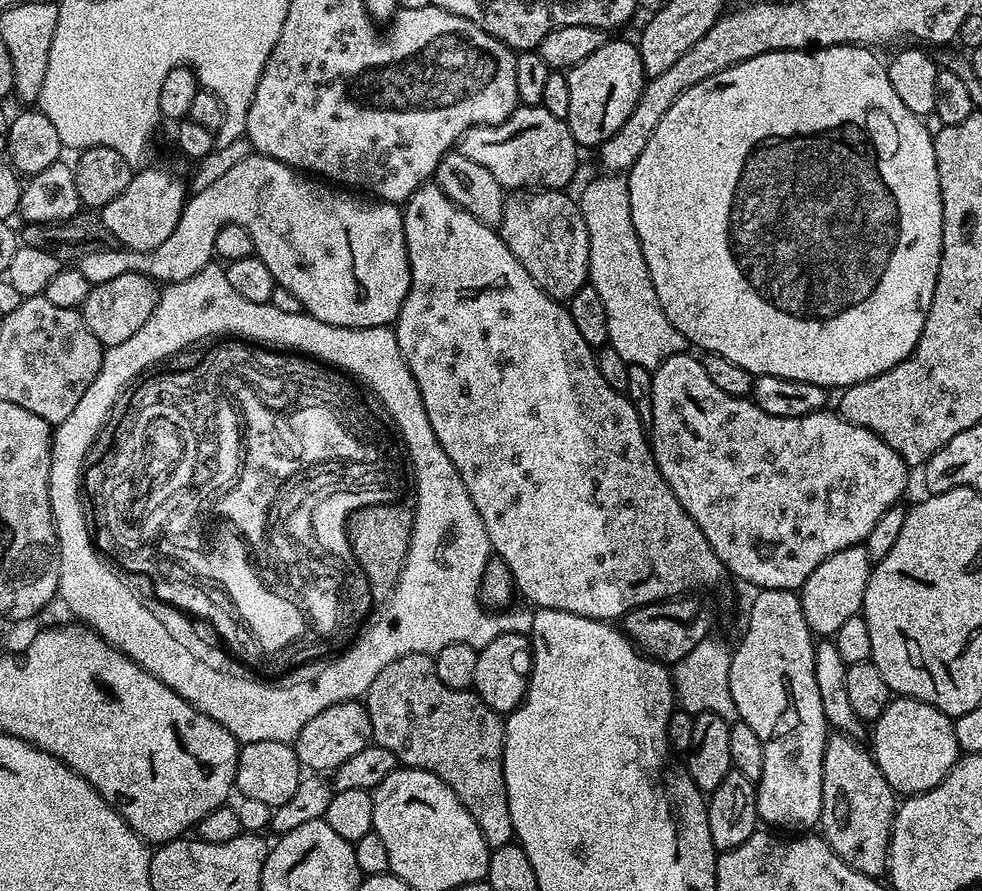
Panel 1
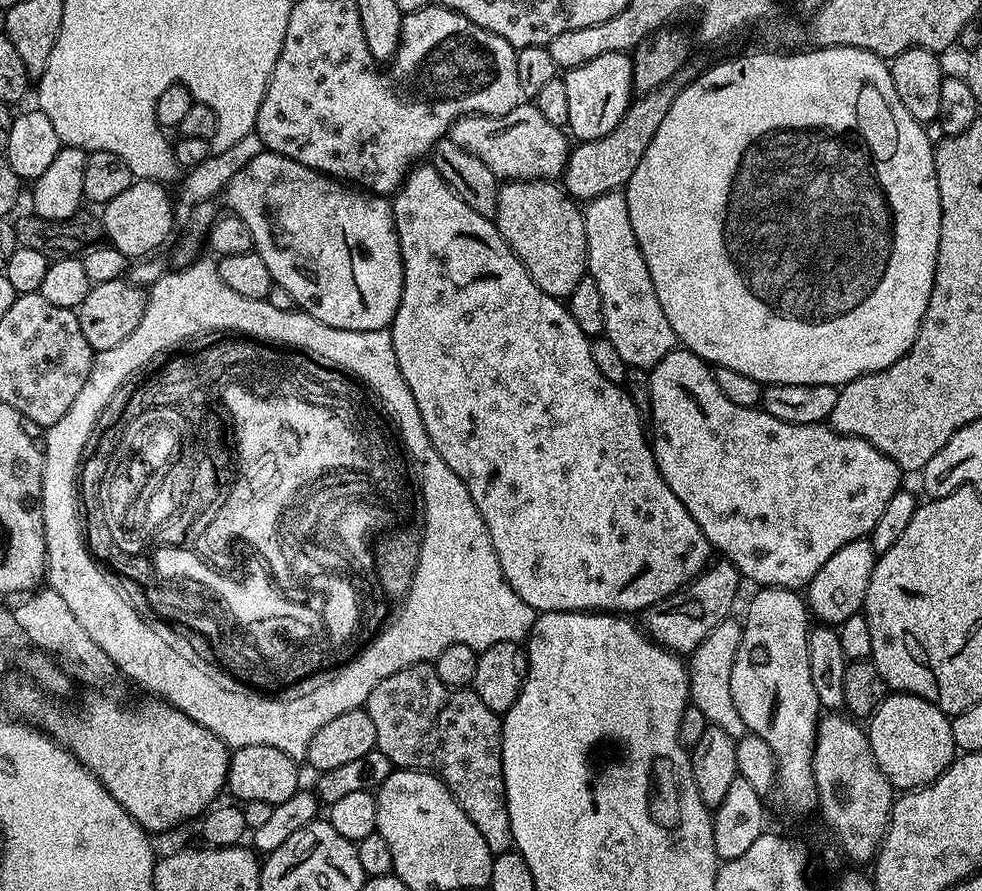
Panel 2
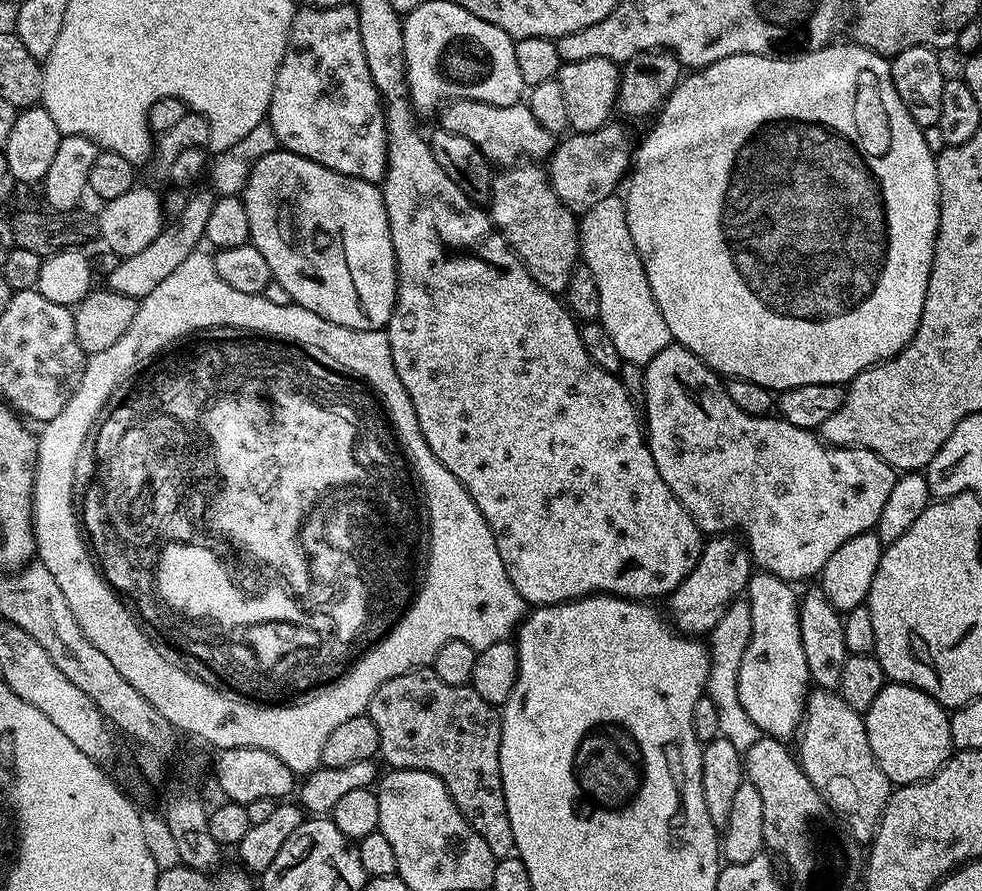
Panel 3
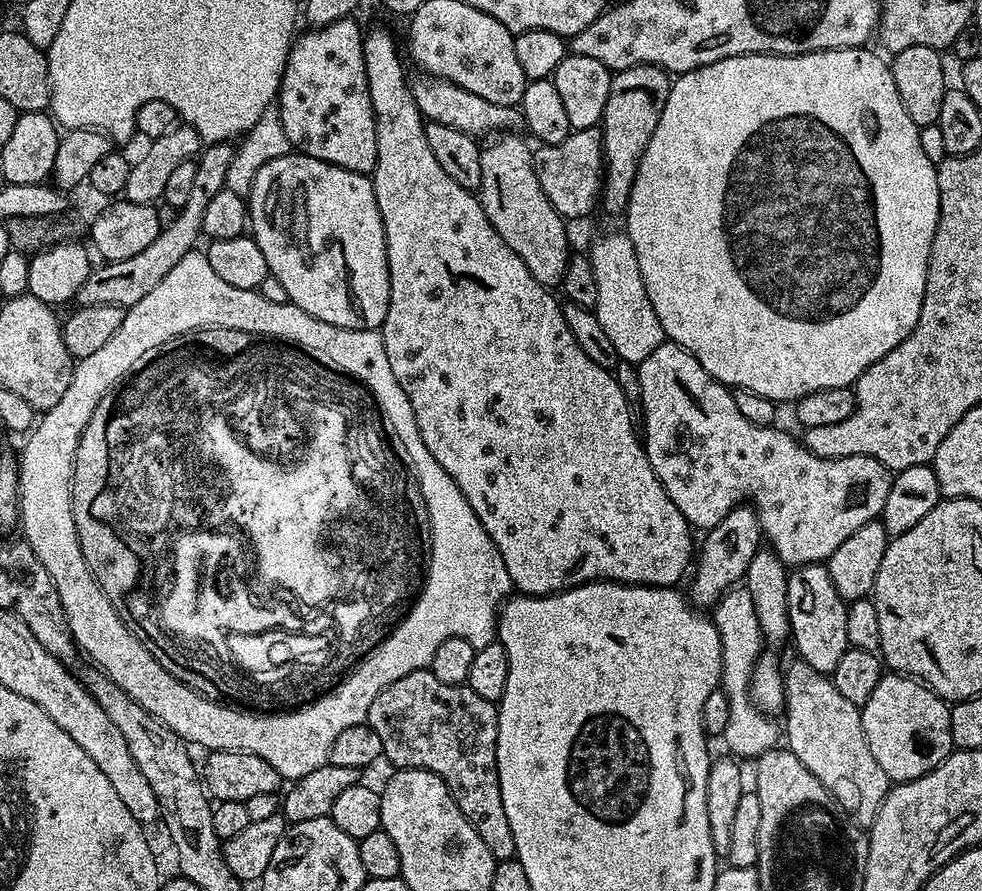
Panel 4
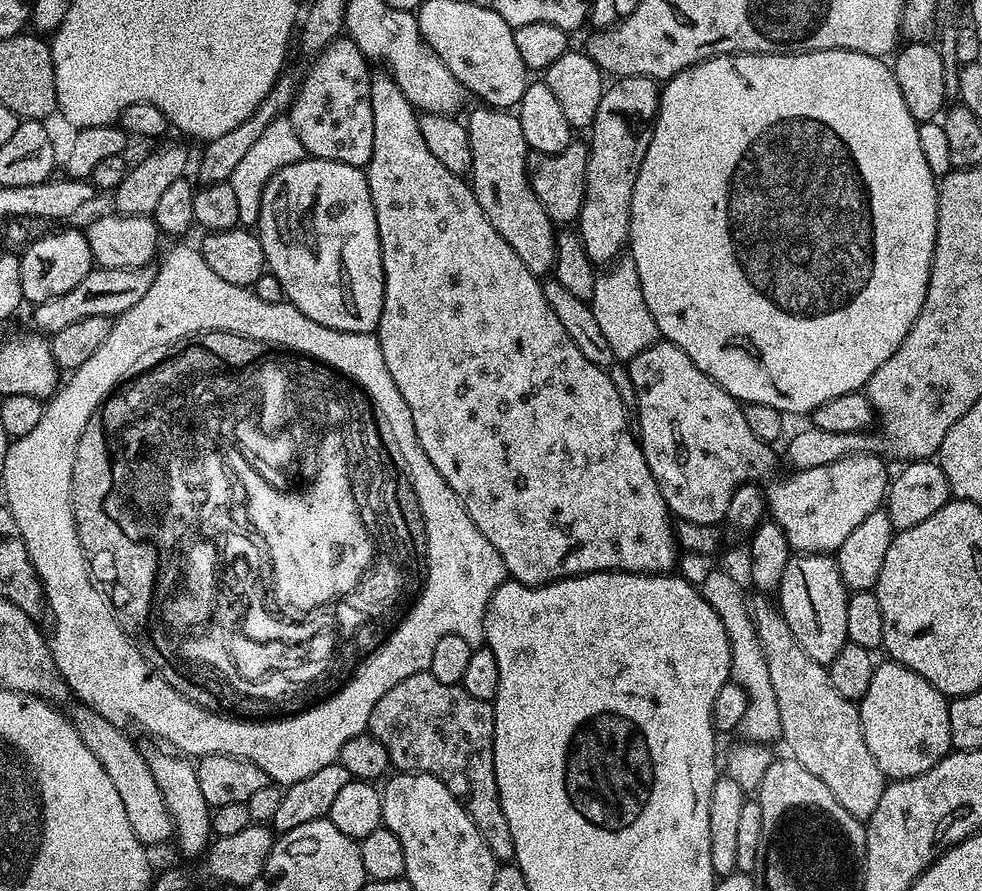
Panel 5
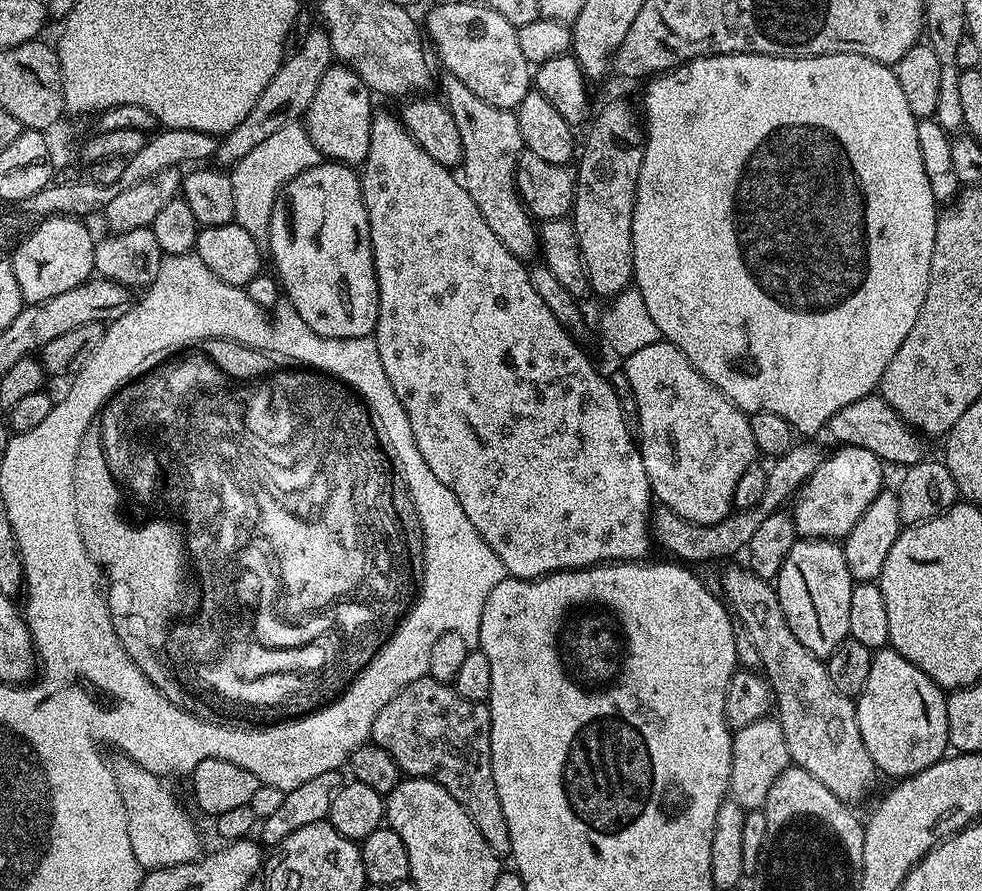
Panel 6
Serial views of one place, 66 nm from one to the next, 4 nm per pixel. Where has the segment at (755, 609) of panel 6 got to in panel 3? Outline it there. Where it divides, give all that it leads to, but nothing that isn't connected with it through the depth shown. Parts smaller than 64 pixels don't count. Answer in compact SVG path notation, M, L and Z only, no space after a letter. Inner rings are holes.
M812 690L804 706L802 727L798 732L800 768L810 778L836 819L860 846L867 845L880 825L880 815L888 805L894 786L882 774L882 766L870 750L864 717L832 690Z

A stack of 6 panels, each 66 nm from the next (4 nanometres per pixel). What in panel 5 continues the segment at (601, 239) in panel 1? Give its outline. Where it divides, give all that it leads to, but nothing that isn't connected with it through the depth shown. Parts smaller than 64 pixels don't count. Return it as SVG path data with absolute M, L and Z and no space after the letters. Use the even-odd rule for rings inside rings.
M621 255L604 271L596 277L594 294L590 301L592 313L606 338L606 343L610 345L613 357L620 362L630 362L642 350L646 350L661 339L660 331L654 322L654 314L650 314L650 309L646 307L646 298L642 298L638 270L631 255ZM608 270L609 272L604 272Z

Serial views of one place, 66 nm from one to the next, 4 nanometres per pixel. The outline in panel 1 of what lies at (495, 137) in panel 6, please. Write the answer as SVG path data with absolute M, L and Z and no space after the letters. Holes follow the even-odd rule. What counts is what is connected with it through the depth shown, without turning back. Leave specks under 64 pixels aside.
M512 190L505 195L502 222L498 226L500 236L506 242L510 254L522 262L522 270L534 278L534 282L554 300L566 302L582 286L589 283L590 234L580 213L579 203L568 197L564 190Z

